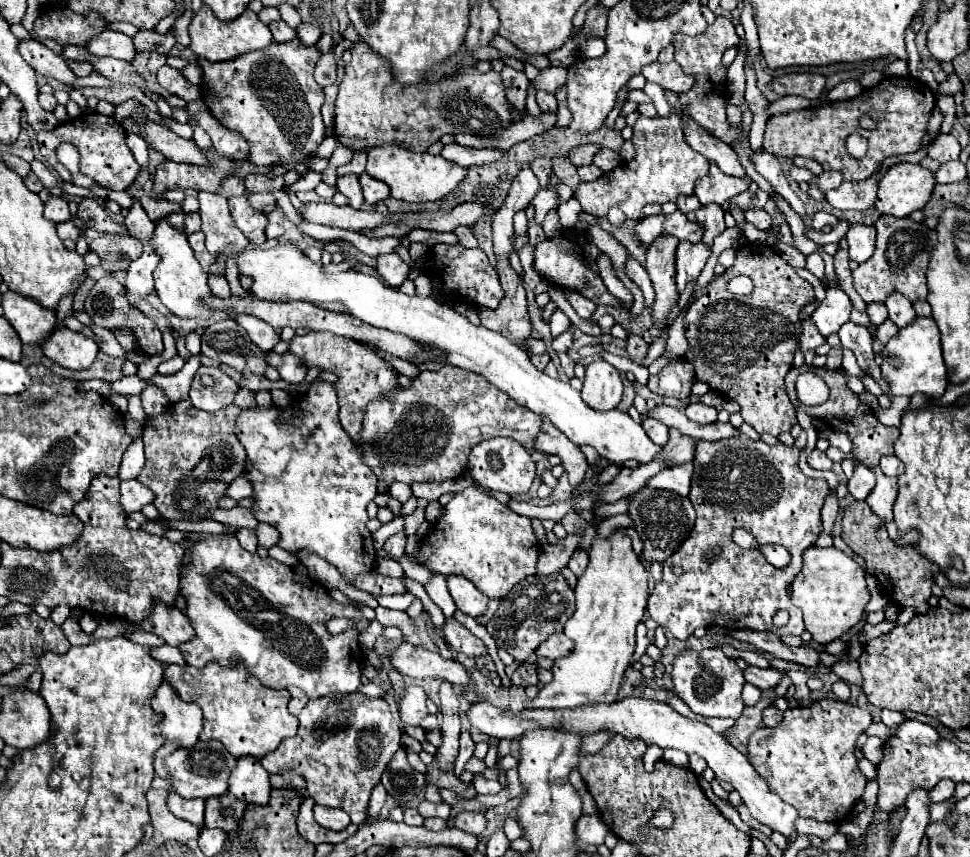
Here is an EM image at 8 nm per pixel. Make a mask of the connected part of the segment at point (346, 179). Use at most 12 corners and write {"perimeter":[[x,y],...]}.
{"perimeter":[[337,178],[337,190],[347,196],[351,208],[363,206],[359,178]]}

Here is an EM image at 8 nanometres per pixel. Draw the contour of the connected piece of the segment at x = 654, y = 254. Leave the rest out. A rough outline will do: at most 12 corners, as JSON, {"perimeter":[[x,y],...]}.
{"perimeter":[[661,236],[647,250],[645,270],[655,288],[651,320],[663,328],[679,300],[675,248]]}

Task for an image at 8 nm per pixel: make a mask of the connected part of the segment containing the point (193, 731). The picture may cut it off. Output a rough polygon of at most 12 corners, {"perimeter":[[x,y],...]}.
{"perimeter":[[163,682],[153,700],[167,742],[191,748],[203,712]]}

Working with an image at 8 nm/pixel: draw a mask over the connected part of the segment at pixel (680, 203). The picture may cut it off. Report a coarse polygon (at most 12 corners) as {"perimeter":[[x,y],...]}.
{"perimeter":[[679,196],[677,208],[683,214],[701,208],[697,196]]}

